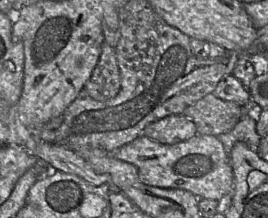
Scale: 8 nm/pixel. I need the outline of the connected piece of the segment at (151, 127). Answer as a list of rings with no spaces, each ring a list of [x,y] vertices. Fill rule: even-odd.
[[[170,115],[149,124],[142,132],[162,144],[177,144],[198,135],[194,122],[184,115]]]

